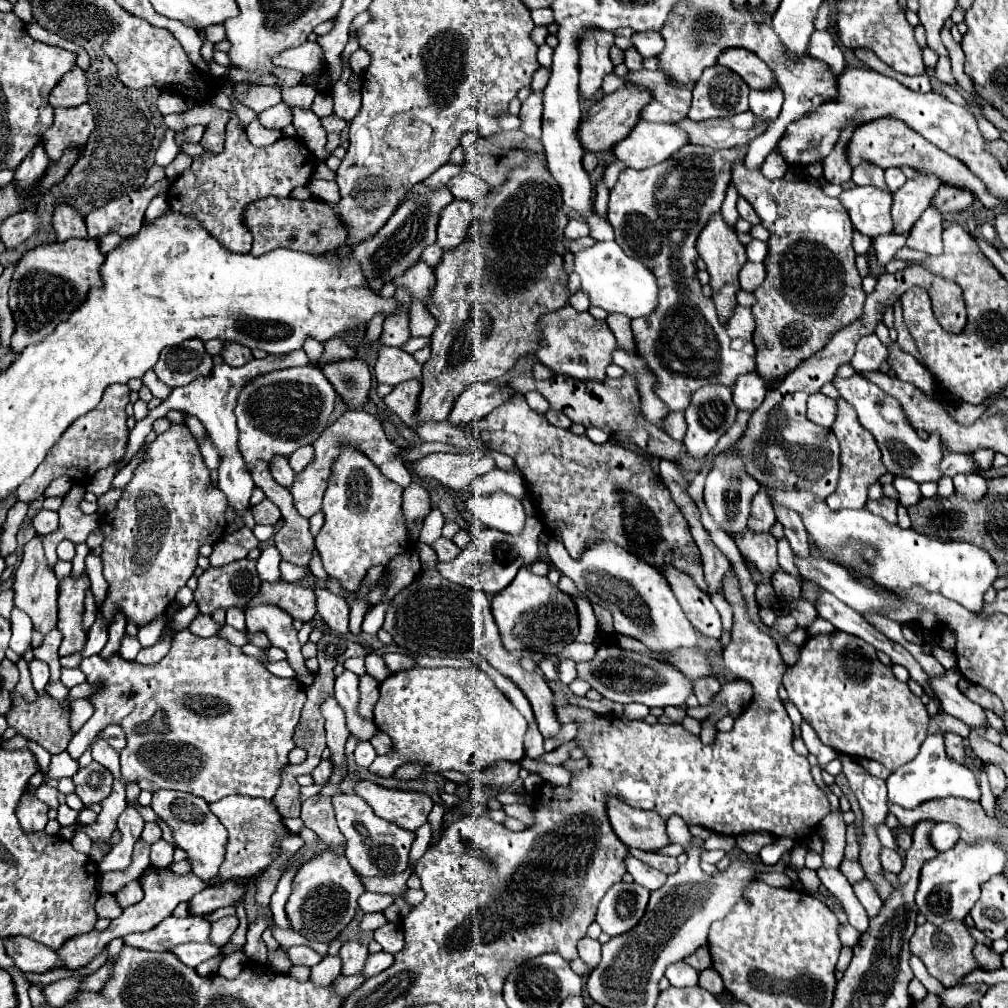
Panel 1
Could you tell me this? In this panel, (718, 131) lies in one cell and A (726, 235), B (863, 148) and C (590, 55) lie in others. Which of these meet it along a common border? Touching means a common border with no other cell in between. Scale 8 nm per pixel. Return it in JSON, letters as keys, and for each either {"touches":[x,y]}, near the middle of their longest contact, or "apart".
{"A":"apart","B":"apart","C":"apart"}

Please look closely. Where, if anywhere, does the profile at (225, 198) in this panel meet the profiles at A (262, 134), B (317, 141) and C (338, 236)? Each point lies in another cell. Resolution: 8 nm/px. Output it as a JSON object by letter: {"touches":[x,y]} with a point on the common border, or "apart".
{"A":{"touches":[259,146]},"B":{"touches":[308,148]},"C":{"touches":[246,209]}}

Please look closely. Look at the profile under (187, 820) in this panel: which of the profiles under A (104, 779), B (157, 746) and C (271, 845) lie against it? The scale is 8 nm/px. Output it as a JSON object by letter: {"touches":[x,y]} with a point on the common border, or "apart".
{"A":"apart","B":{"touches":[183,791]},"C":{"touches":[226,838]}}

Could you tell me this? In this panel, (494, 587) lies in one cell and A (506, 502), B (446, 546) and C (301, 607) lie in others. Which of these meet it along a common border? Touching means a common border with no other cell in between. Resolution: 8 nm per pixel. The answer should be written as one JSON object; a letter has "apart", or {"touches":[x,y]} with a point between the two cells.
{"A":{"touches":[509,532]},"B":{"touches":[450,560]},"C":"apart"}

